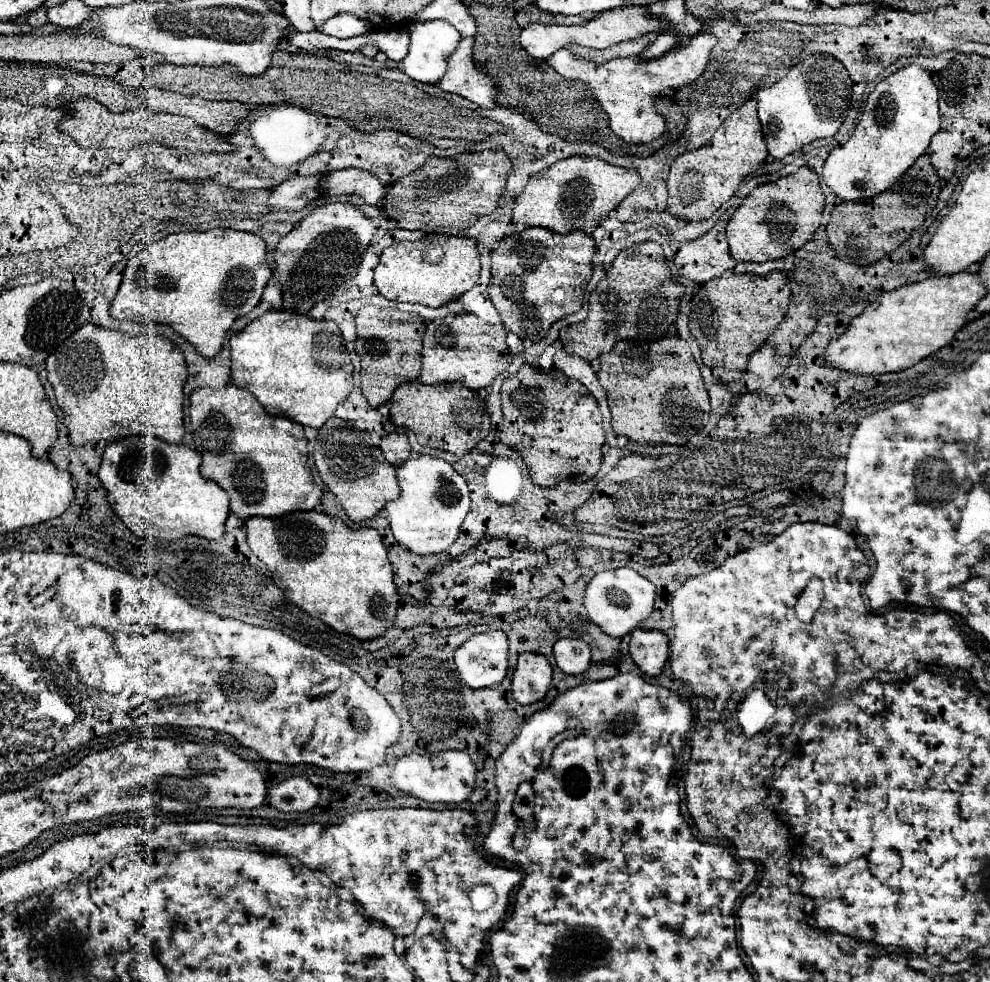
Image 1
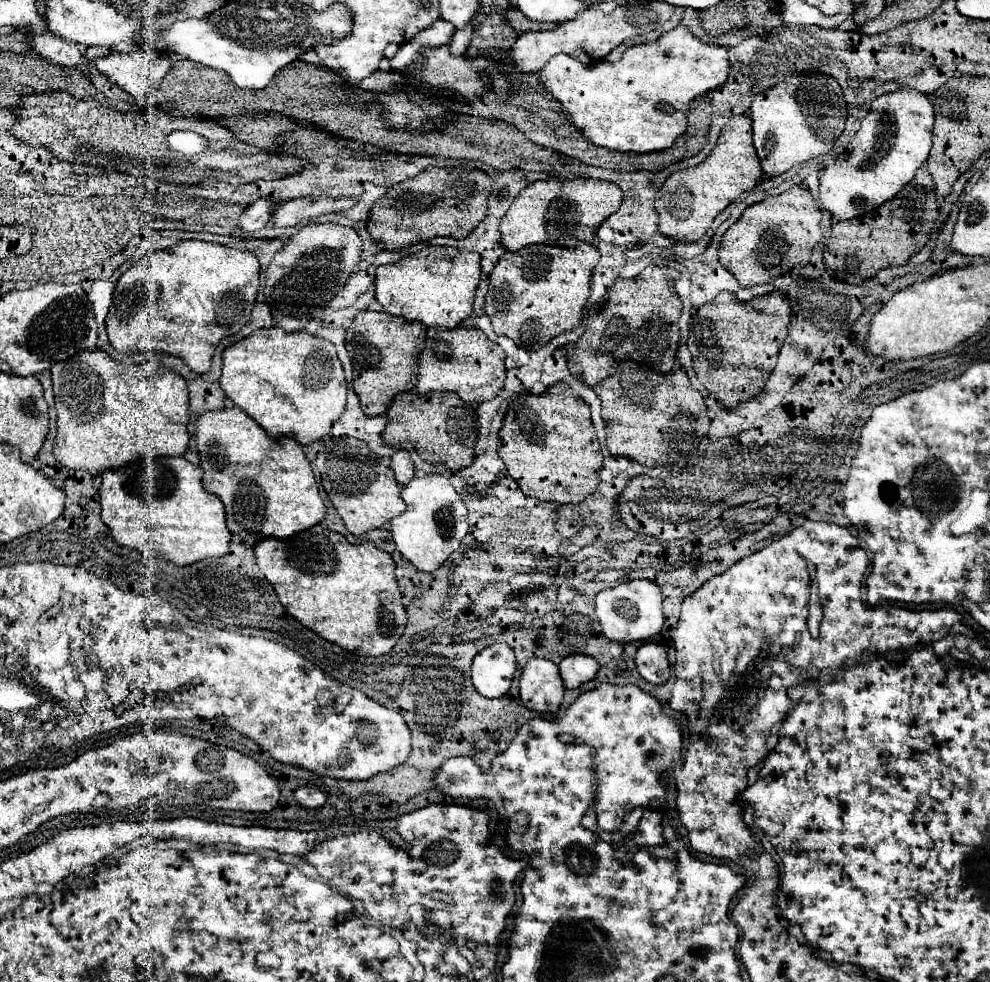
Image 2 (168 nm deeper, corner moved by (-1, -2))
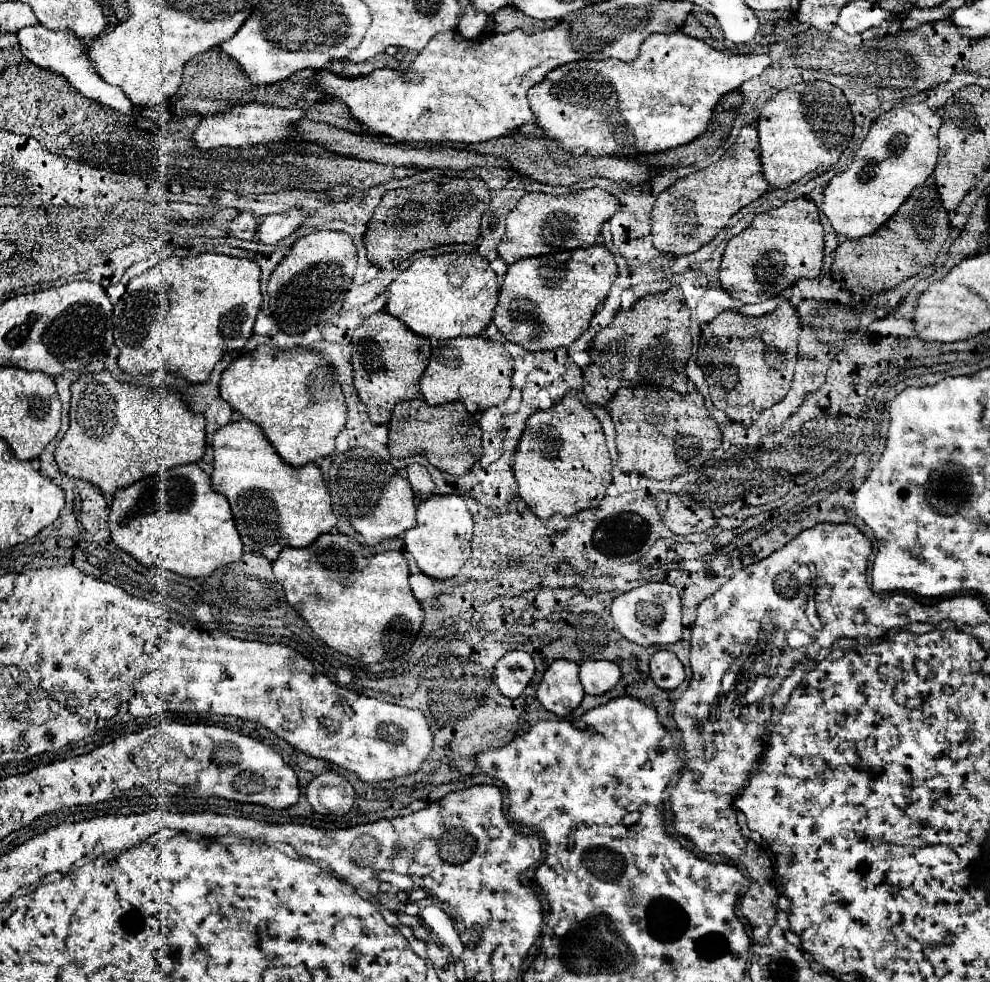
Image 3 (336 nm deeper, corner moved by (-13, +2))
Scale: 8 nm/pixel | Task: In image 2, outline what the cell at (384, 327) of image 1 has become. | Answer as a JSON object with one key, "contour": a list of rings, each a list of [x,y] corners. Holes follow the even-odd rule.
{"contour":[[[361,311],[351,321],[345,343],[353,361],[353,391],[367,417],[385,415],[397,393],[411,391],[417,385],[417,361],[425,349],[425,333],[423,325],[409,323],[403,317],[393,317],[383,311]]]}

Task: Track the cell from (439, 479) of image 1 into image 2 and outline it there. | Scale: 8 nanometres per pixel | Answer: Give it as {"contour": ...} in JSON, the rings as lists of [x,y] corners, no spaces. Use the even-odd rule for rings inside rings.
{"contour":[[[441,473],[415,477],[409,485],[403,485],[401,497],[407,505],[407,511],[391,521],[393,541],[403,559],[413,563],[419,571],[431,573],[439,569],[453,551],[459,549],[469,527],[467,507],[461,495],[453,489],[451,481]]]}

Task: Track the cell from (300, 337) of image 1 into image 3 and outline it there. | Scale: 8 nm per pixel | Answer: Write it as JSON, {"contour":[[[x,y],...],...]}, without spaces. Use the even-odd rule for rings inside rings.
{"contour":[[[259,345],[257,349],[243,353],[235,361],[231,361],[231,365],[223,371],[219,391],[221,397],[235,411],[239,411],[245,419],[255,421],[263,427],[271,445],[293,467],[315,461],[317,457],[331,455],[335,449],[335,437],[347,421],[345,391],[337,379],[335,367],[319,351],[309,347],[273,351],[273,347],[269,345]]]}

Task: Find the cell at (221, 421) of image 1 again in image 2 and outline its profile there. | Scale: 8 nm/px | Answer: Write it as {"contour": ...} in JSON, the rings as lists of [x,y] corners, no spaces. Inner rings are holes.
{"contour":[[[231,407],[217,413],[203,413],[197,419],[195,443],[203,469],[203,489],[223,501],[227,513],[227,529],[237,535],[245,545],[255,547],[267,537],[283,541],[323,521],[325,505],[315,485],[311,465],[301,445],[297,445],[297,441],[293,441],[291,437],[275,441],[251,417],[247,417],[247,413]]]}

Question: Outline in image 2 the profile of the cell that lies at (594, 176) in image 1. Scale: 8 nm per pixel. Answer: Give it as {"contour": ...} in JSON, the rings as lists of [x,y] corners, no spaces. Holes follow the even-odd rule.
{"contour":[[[573,179],[573,181],[535,181],[527,185],[521,195],[511,203],[507,215],[501,219],[499,233],[501,245],[507,251],[519,251],[527,245],[555,245],[575,247],[575,243],[591,243],[599,225],[619,209],[621,189],[607,181]]]}

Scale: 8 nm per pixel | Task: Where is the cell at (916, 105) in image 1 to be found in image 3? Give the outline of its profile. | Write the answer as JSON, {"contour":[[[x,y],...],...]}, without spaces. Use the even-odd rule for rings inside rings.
{"contour":[[[927,103],[895,105],[871,123],[853,163],[837,173],[825,187],[823,213],[839,235],[847,239],[871,235],[901,207],[915,187],[933,175],[939,155],[939,127],[941,117]]]}

